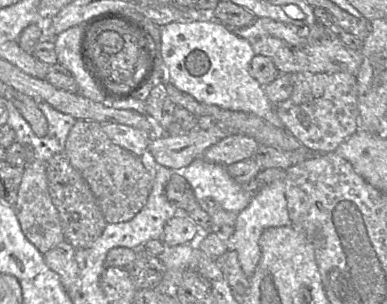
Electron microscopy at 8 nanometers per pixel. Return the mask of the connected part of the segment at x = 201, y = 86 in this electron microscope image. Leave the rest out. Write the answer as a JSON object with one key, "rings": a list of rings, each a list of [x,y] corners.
{"rings":[[[211,18],[174,21],[161,27],[161,56],[170,82],[197,101],[218,107],[252,113],[273,126],[283,128],[275,105],[250,73],[255,53],[251,44],[219,21]]]}

